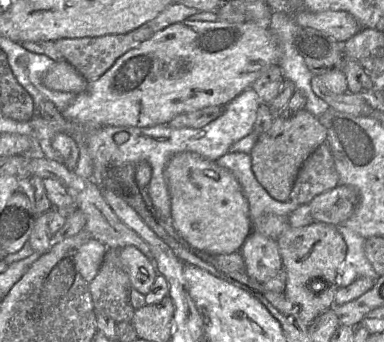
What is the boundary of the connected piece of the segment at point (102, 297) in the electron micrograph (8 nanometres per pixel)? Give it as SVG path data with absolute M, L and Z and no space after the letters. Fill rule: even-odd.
M107 249L98 274L89 284L95 310L106 314L116 323L131 322L136 310L130 302L131 284L120 259L120 249Z

